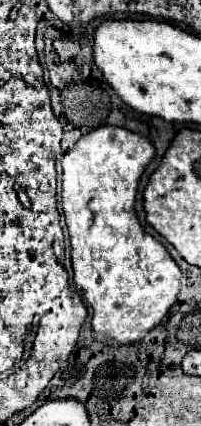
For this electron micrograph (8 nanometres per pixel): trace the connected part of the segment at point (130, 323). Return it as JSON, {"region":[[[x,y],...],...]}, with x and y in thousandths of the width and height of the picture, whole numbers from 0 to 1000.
{"region":[[[542,291],[403,319],[363,352],[313,371],[313,498],[353,568],[363,657],[383,676],[413,676],[403,685],[463,723],[463,789],[552,793],[582,808],[662,808],[701,798],[811,751],[891,690],[891,624],[821,577],[721,545],[672,498],[692,423],[761,371],[771,343],[721,319]]]}

